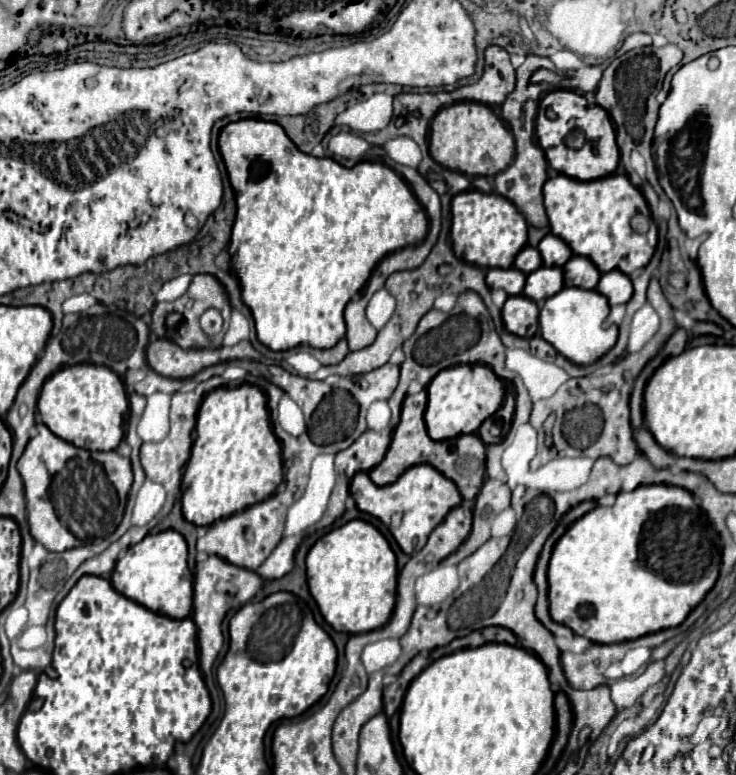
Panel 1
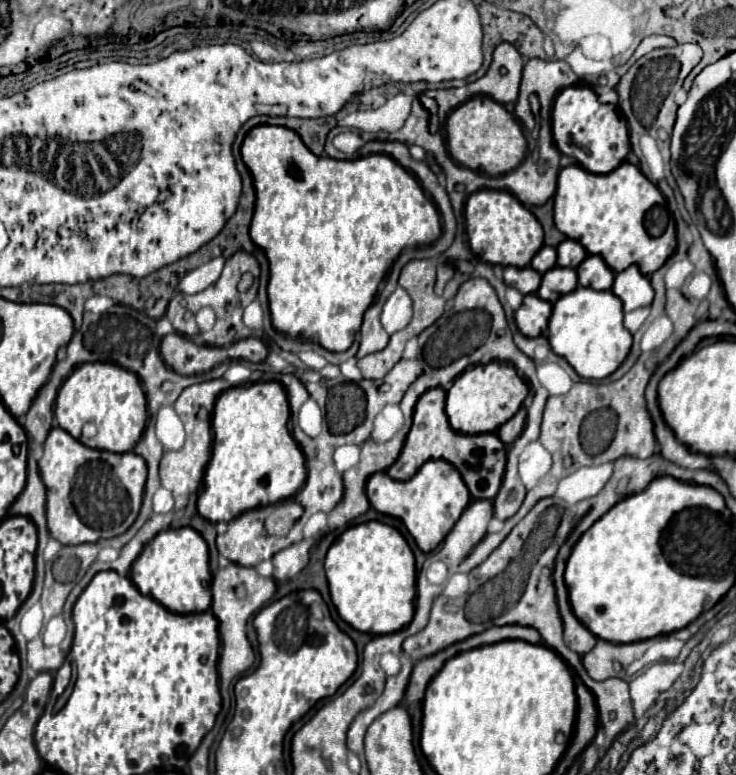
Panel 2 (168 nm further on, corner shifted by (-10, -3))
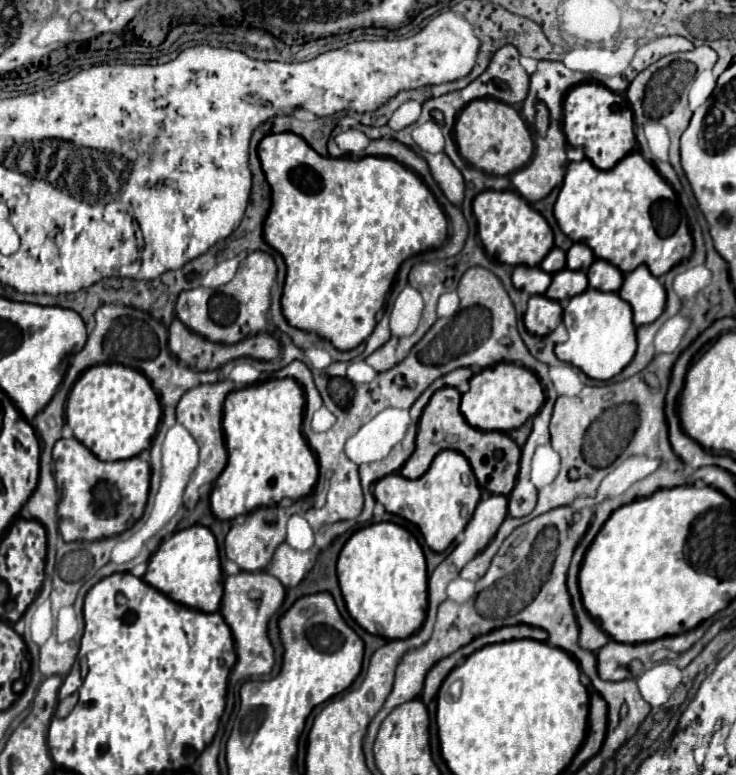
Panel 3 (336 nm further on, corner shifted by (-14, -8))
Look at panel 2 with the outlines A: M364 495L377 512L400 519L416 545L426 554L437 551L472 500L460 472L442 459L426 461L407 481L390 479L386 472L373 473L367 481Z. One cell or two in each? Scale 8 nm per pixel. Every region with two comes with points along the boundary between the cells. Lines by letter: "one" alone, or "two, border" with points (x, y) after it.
A: one

